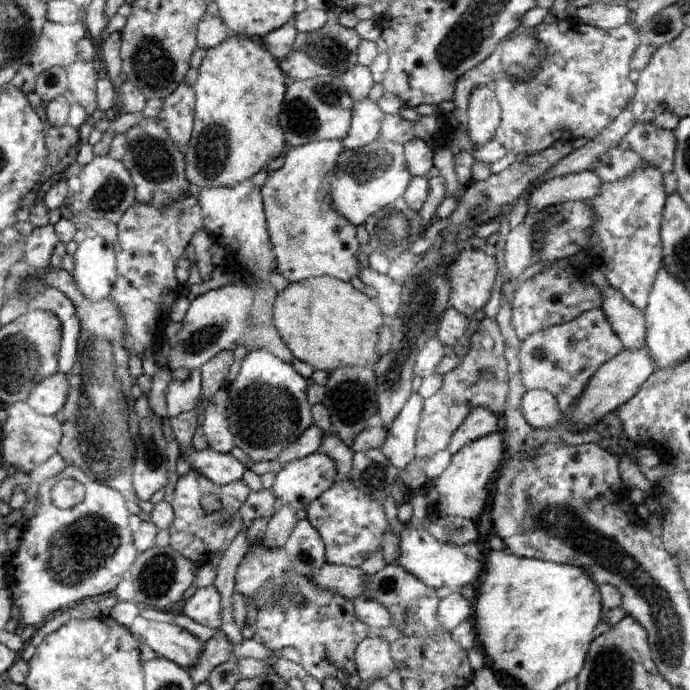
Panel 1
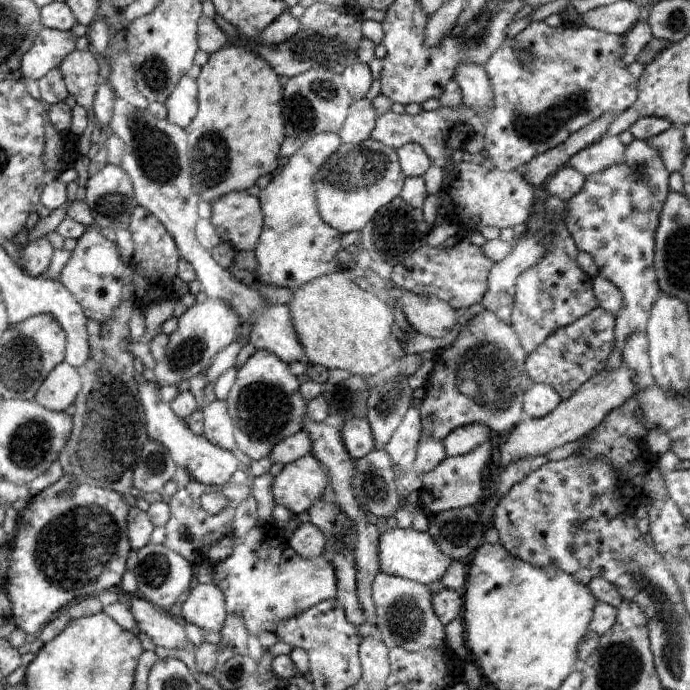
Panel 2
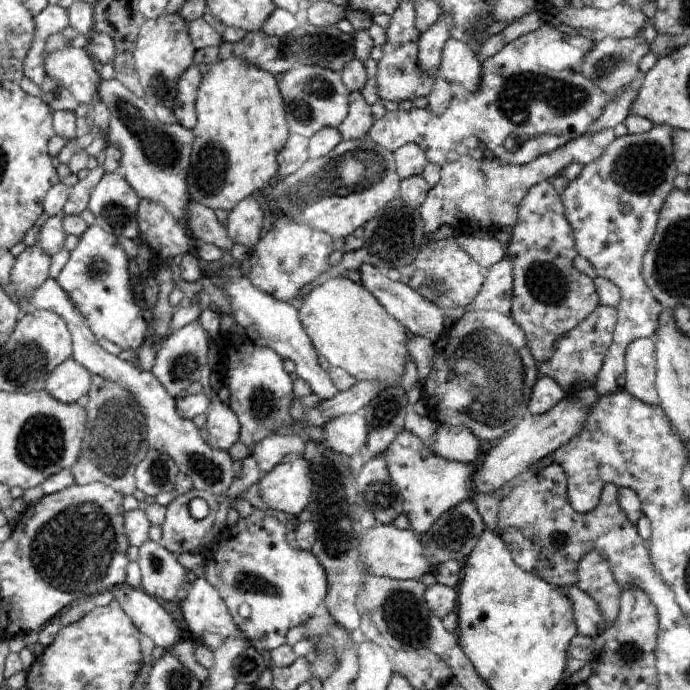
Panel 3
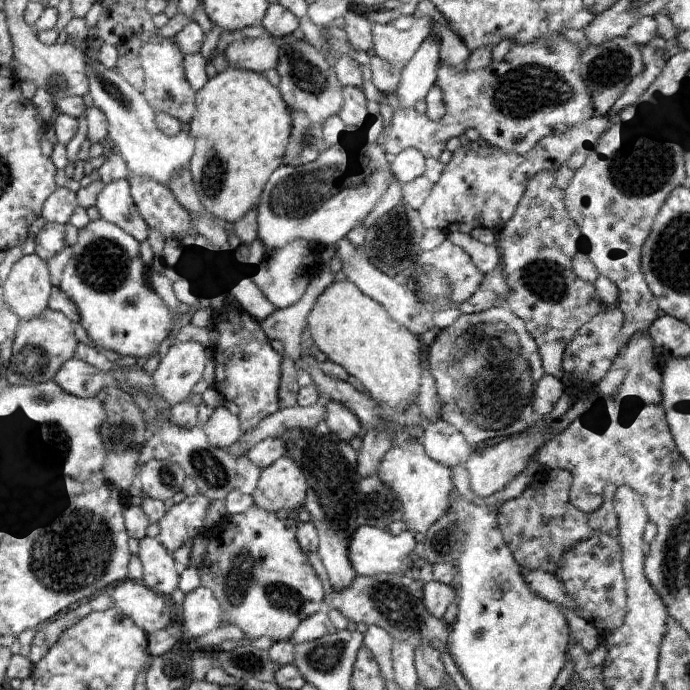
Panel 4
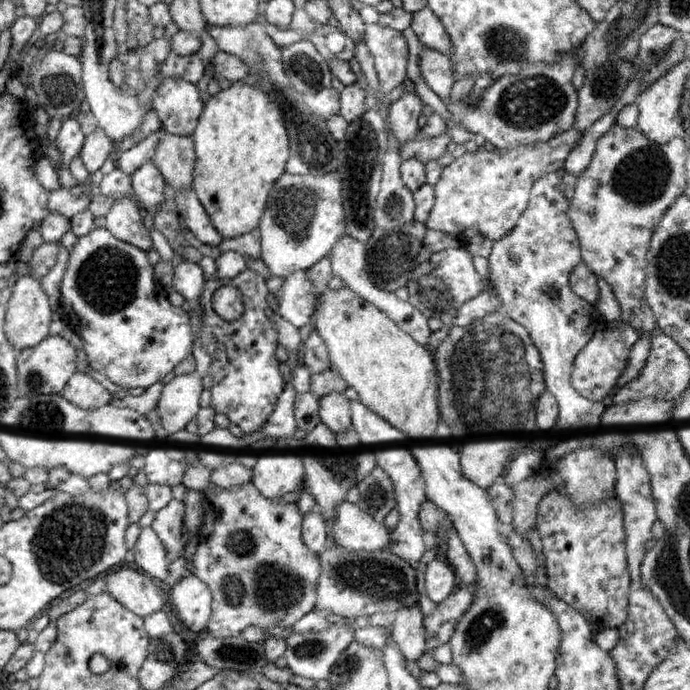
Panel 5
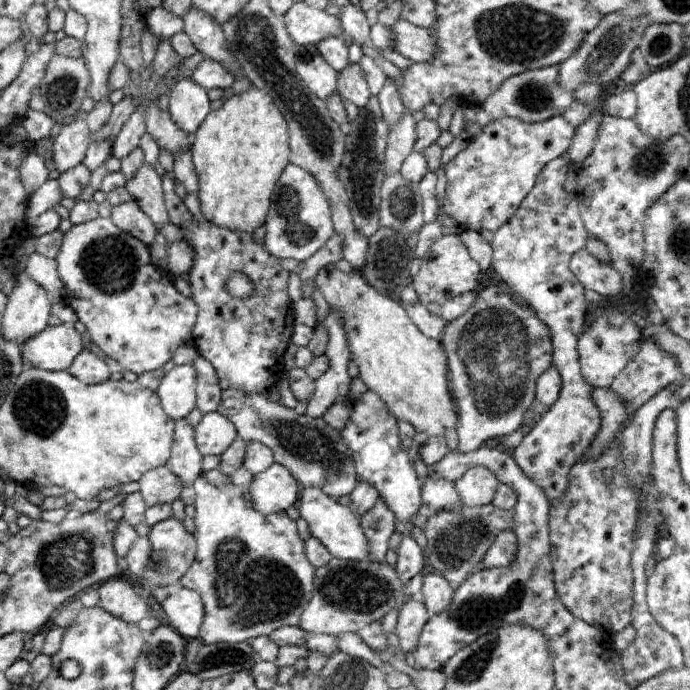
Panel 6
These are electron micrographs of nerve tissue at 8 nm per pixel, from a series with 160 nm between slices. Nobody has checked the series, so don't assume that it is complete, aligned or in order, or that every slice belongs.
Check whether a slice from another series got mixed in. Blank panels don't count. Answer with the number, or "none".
none

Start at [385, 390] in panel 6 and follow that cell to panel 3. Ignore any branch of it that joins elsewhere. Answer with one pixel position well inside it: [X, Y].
[344, 322]

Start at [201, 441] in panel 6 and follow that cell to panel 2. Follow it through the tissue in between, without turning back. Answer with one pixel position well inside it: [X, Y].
[219, 429]

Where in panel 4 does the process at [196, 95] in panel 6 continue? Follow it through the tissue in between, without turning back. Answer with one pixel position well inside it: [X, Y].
[168, 92]

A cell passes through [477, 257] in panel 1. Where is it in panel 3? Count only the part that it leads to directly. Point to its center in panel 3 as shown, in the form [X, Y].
[444, 273]

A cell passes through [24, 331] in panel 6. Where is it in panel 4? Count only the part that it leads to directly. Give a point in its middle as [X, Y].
[27, 290]

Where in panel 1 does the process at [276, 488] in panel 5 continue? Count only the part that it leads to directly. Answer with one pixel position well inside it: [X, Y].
[305, 481]

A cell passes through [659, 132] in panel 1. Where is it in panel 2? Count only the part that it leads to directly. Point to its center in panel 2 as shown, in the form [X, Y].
[671, 143]

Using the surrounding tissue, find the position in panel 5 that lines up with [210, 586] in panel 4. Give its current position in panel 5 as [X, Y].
[210, 579]

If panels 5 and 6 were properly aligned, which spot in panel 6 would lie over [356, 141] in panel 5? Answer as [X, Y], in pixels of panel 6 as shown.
[356, 133]

